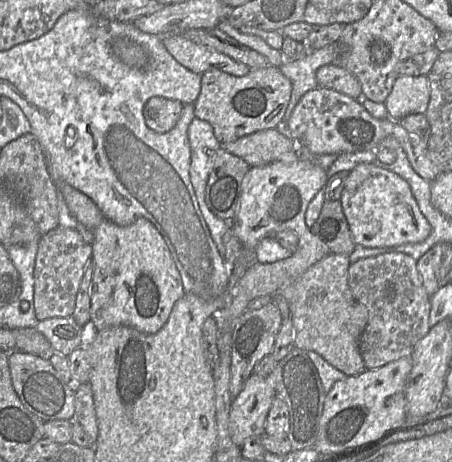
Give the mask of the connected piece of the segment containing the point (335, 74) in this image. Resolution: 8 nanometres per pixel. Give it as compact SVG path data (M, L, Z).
M337 62L321 66L316 71L316 80L320 87L336 90L356 100L363 98L358 79Z

